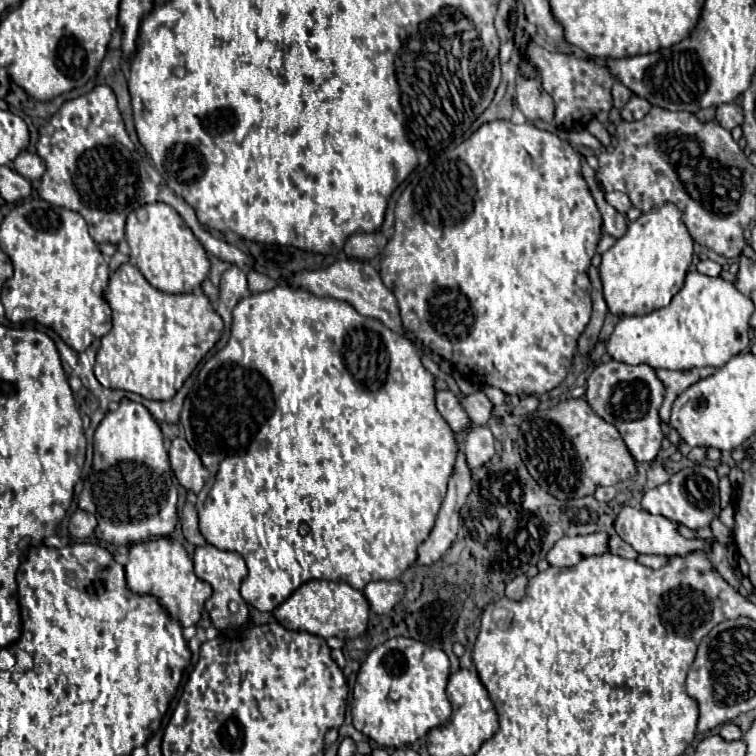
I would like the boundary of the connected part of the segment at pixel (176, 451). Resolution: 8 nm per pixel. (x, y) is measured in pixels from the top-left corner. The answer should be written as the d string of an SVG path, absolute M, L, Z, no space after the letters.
M176 438L170 444L170 466L172 472L176 474L178 482L186 488L198 494L208 480L208 470L202 464L200 456L190 448L190 444L184 438Z

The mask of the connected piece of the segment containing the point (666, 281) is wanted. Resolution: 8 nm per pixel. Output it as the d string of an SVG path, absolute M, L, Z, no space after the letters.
M664 204L662 208L642 214L638 220L630 222L626 234L622 238L618 238L616 244L608 252L602 254L600 280L602 280L608 310L622 318L622 316L650 314L652 310L668 306L672 296L684 286L686 270L692 262L692 246L694 246L694 242L680 218L680 210L676 210L676 206L672 206L672 204Z

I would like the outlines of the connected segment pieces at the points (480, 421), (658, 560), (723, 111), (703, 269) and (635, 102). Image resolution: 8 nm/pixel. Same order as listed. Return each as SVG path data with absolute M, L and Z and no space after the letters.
M478 390L478 394L468 394L460 402L464 410L468 410L468 416L472 418L472 422L476 422L478 426L484 426L488 422L490 412L492 412L492 402L482 390Z
M640 554L638 558L636 558L640 564L644 564L644 566L648 566L648 568L660 568L660 566L664 566L666 562L668 562L668 558L666 556L644 556L644 554Z
M720 104L716 108L716 120L720 122L720 126L724 126L726 130L732 130L734 126L740 126L744 120L744 112L738 104Z
M700 260L696 264L696 268L700 274L706 274L706 276L718 276L722 270L722 266L718 262L712 262L712 260Z
M632 96L632 98L630 98L630 102L626 104L626 108L628 108L628 112L630 112L632 120L640 120L640 118L644 118L644 116L648 114L648 110L650 110L652 106L650 106L648 102L644 102L642 98Z

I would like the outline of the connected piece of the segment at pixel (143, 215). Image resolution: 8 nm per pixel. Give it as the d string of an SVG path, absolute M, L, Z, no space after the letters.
M144 204L136 208L126 220L126 242L130 246L130 256L136 260L136 266L144 278L168 294L182 294L200 288L204 278L210 272L210 262L200 240L184 226L180 214L168 204Z

